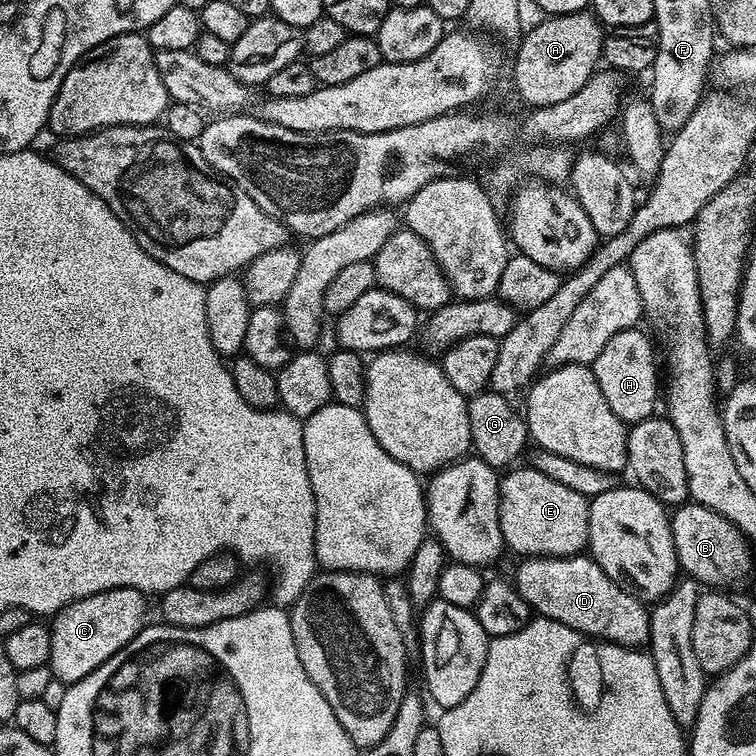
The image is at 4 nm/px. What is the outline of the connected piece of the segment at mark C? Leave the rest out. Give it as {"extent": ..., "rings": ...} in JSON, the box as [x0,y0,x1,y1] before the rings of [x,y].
{"extent":[47,588,148,685],"rings":[[[111,588],[67,604],[62,611],[55,613],[50,624],[52,633],[47,663],[53,677],[66,685],[73,684],[98,670],[106,658],[118,654],[118,650],[129,644],[146,626],[144,611],[148,604],[144,600],[147,600],[145,593],[133,588]]]}

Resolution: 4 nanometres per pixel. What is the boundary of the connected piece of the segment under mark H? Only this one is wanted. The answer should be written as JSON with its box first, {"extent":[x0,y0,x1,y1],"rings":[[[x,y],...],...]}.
{"extent":[590,327,657,426],"rings":[[[635,327],[614,334],[614,338],[602,346],[602,354],[598,354],[590,366],[594,378],[598,378],[598,390],[602,390],[602,398],[606,398],[610,410],[614,410],[614,414],[618,414],[618,418],[628,426],[647,420],[657,411],[656,352],[652,349],[651,338],[640,331],[639,327]]]}

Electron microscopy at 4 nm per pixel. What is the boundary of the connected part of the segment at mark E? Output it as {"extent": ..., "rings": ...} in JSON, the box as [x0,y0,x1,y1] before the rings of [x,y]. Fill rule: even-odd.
{"extent":[500,466,590,558],"rings":[[[531,466],[513,467],[500,476],[500,529],[504,543],[524,558],[559,558],[585,551],[590,526],[589,497],[577,494]]]}

